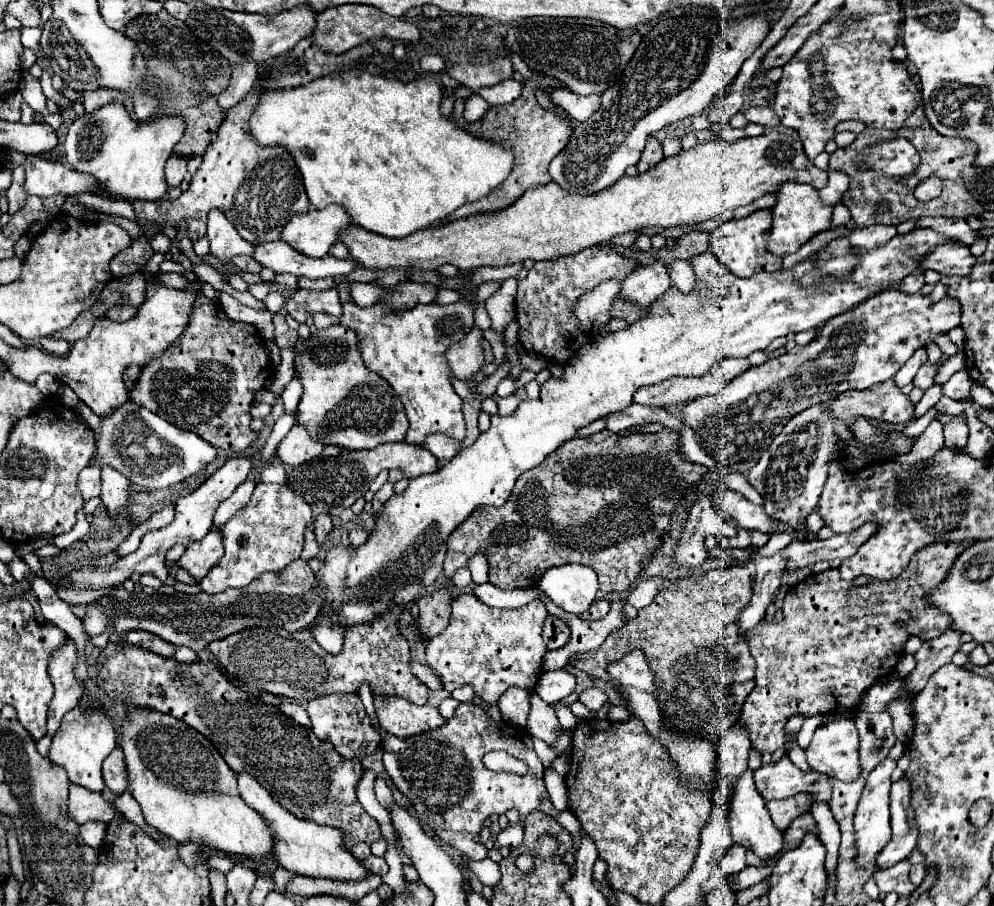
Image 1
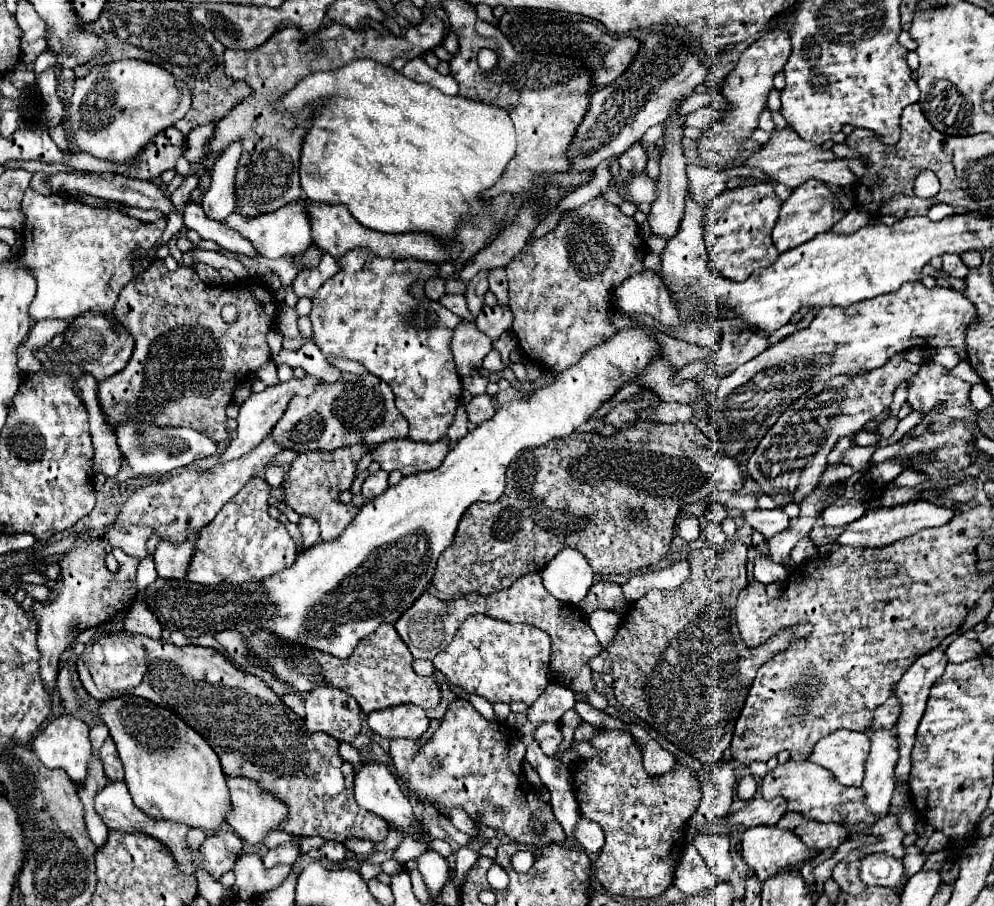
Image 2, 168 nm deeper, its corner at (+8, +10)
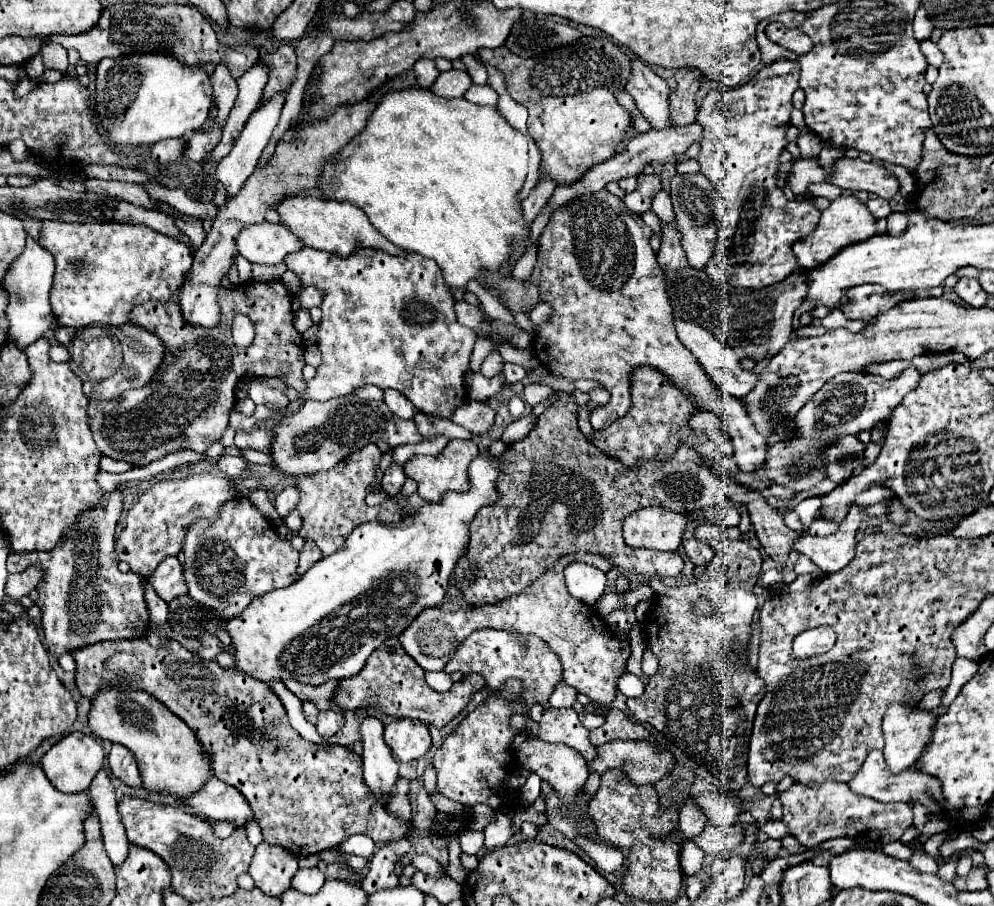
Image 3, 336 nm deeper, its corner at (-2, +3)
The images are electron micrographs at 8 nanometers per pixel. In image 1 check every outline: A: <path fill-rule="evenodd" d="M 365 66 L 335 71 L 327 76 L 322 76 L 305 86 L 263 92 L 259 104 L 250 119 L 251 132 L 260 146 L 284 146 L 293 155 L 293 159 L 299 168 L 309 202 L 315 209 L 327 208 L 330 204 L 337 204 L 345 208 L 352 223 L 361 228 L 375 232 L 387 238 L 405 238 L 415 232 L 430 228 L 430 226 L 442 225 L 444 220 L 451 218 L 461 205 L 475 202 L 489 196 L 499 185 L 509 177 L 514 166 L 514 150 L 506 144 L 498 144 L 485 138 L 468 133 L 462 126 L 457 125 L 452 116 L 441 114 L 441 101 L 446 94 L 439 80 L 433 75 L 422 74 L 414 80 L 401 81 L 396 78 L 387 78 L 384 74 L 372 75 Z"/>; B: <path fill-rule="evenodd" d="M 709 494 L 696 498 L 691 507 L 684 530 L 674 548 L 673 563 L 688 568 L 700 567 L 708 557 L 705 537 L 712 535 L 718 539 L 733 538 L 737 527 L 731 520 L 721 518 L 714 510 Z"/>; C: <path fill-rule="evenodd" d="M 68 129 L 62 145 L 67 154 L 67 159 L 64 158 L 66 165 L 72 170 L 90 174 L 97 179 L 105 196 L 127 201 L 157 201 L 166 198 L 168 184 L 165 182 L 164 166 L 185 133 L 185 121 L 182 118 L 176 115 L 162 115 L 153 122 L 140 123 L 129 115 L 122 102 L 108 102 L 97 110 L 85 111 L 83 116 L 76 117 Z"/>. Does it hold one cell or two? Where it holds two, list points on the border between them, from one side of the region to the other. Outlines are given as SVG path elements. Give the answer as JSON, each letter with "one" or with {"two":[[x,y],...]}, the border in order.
{"A":"one","B":"one","C":"one"}

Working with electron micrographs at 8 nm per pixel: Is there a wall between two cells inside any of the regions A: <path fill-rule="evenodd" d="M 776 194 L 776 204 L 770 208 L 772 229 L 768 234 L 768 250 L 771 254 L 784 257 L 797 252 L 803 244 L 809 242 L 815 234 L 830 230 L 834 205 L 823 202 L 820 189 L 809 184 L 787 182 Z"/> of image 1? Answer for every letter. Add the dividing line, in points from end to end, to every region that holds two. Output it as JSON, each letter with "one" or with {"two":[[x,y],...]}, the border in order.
{"A":"one"}

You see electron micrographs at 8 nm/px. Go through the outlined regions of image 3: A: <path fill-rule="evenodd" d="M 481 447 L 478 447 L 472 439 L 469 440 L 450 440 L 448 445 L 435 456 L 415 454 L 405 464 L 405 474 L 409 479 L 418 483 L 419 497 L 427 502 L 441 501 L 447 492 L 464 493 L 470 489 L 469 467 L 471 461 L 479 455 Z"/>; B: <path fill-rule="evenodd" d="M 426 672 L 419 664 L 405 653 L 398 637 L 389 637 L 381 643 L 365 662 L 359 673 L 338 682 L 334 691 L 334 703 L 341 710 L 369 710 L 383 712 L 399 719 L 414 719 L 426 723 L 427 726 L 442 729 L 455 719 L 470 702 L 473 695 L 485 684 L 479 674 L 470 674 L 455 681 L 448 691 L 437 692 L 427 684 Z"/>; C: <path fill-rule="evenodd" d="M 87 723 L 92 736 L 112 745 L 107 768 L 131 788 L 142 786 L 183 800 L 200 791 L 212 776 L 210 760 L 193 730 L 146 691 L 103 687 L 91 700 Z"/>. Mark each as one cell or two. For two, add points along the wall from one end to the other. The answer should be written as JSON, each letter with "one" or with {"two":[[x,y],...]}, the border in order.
{"A":"one","B":"one","C":{"two":[[111,744],[120,743],[132,752],[142,785]]}}

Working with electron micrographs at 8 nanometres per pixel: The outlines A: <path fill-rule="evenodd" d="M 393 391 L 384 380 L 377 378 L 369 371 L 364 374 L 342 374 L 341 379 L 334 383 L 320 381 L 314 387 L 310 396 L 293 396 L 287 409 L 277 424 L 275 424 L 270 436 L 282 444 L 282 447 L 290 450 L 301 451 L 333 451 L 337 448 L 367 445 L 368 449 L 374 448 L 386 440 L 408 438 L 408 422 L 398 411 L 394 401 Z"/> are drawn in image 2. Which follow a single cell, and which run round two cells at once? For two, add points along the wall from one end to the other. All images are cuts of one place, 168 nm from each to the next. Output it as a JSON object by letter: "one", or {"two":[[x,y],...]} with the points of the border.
{"A":"one"}

